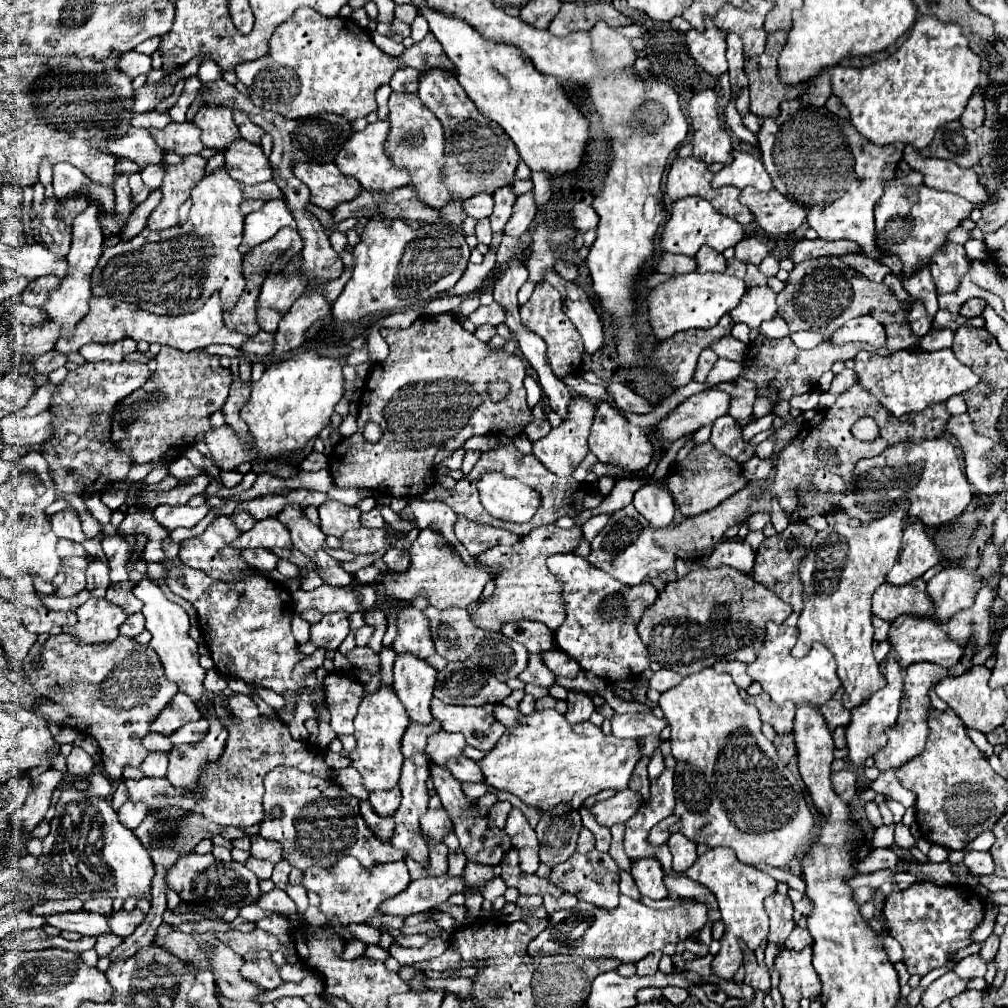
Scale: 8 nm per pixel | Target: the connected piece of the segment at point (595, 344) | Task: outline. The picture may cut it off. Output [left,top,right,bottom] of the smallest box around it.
[545,272,605,354]

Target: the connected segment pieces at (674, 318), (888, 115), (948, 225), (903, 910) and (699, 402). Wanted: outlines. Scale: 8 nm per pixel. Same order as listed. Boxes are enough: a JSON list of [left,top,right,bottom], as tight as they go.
[[647,274,745,342],[829,16,982,150],[875,178,973,276],[883,882,985,976],[651,388,729,442]]

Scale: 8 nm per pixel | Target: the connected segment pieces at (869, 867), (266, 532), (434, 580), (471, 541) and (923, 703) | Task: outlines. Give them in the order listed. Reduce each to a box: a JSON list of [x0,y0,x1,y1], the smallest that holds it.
[[855,848,901,874],[231,518,291,550],[381,528,493,610],[455,520,523,558],[875,664,945,772]]

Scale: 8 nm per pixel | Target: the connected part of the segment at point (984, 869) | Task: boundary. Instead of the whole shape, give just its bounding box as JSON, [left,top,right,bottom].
[963,852,993,876]

